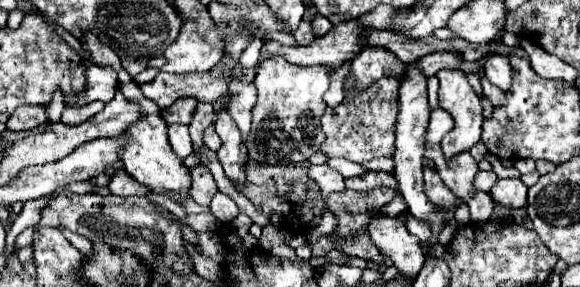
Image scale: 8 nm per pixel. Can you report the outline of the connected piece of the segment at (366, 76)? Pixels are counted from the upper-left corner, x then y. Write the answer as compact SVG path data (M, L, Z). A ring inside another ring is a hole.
M370 47L364 49L352 63L350 63L350 75L354 77L354 87L346 87L344 83L344 93L348 91L362 91L362 87L374 85L380 77L384 77L384 71L396 71L402 73L404 63L390 51L380 49L380 47Z

